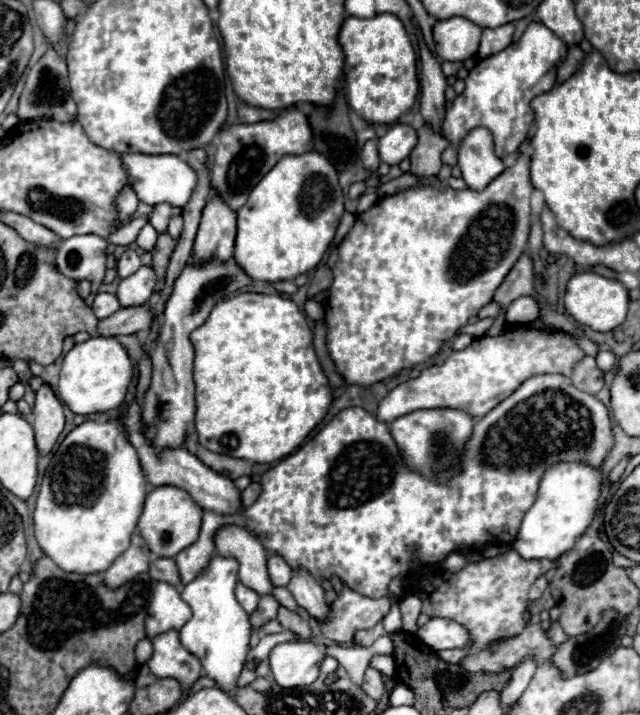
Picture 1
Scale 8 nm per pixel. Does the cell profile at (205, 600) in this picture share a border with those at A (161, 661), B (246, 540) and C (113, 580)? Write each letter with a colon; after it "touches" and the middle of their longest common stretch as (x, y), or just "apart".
A: touches (189, 652)
B: touches (233, 559)
C: apart

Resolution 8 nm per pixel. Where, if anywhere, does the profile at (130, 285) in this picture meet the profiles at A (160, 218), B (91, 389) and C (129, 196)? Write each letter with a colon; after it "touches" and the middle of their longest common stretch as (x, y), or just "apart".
A: apart
B: apart
C: apart

